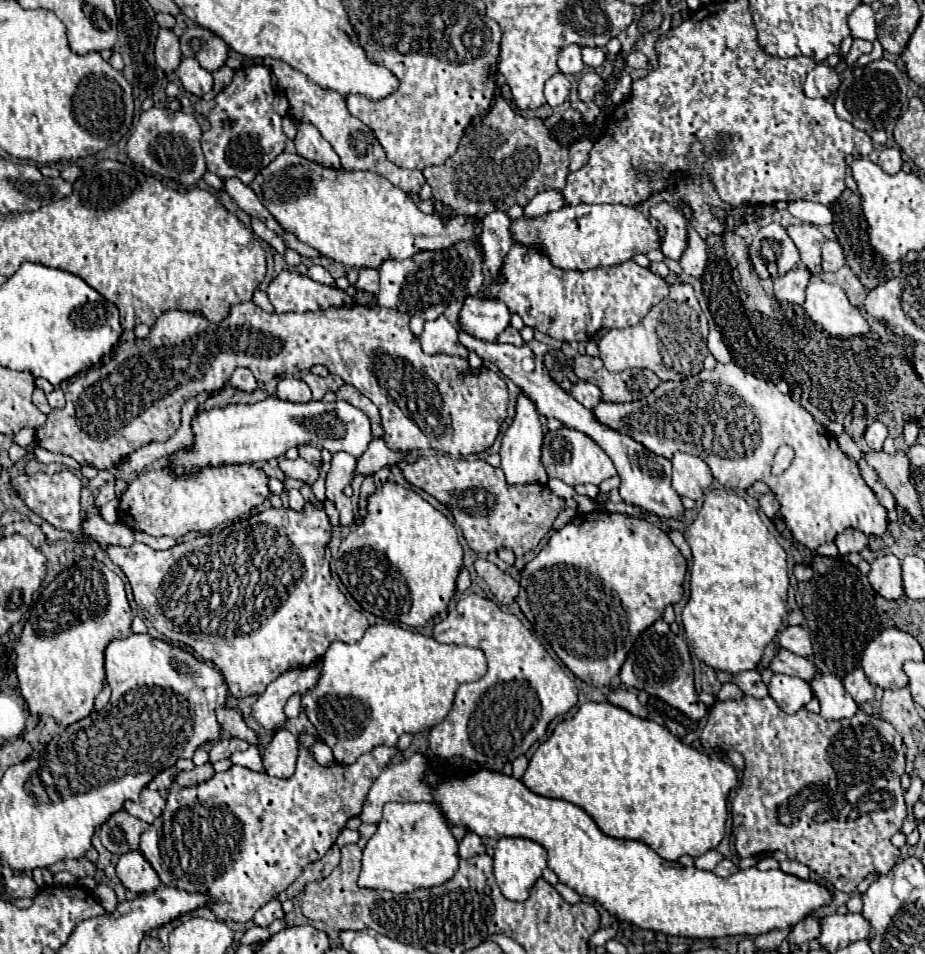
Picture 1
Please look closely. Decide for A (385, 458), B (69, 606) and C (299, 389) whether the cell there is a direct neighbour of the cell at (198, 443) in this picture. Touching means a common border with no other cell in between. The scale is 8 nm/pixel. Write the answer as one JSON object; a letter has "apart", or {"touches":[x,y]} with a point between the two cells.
{"A":{"touches":[366,448]},"B":"apart","C":{"touches":[291,400]}}

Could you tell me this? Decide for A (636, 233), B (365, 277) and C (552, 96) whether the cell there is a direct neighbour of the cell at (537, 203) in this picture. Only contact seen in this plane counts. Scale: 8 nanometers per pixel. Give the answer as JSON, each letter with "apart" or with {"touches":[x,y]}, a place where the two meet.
{"A":{"touches":[543,213]},"B":"apart","C":"apart"}

